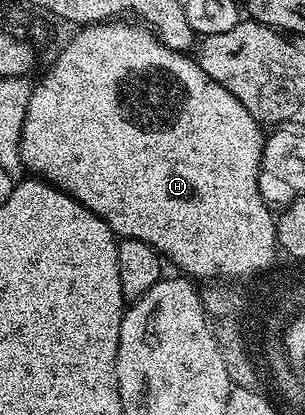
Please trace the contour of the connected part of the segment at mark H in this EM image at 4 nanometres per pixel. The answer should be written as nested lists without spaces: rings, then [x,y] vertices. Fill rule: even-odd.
[[[118,18],[103,24],[87,24],[74,32],[77,33],[66,42],[65,49],[54,58],[49,73],[34,83],[31,102],[27,106],[27,118],[23,120],[21,163],[24,171],[46,180],[87,206],[87,210],[107,222],[114,236],[147,242],[168,263],[170,260],[175,267],[182,268],[186,277],[222,276],[222,281],[233,282],[233,279],[241,280],[244,276],[257,276],[267,271],[273,259],[279,256],[279,245],[274,213],[269,213],[272,212],[270,205],[266,204],[263,194],[259,194],[259,166],[266,137],[262,125],[247,112],[233,93],[208,77],[192,55],[163,46],[157,35],[140,22]],[[117,100],[130,100],[137,104],[137,108],[133,104],[120,104]]]

